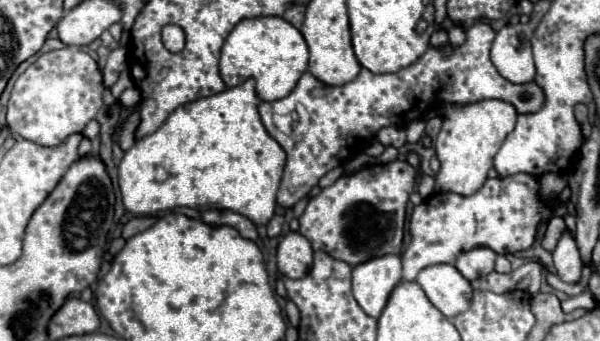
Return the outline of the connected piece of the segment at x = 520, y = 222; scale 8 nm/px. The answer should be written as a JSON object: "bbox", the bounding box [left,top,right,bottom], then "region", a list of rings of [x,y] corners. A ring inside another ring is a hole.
{"bbox":[401,175,551,281],"region":[[[511,175],[511,177],[497,177],[497,179],[487,179],[485,185],[469,197],[455,195],[455,193],[435,193],[429,199],[425,199],[419,207],[415,207],[409,229],[411,229],[411,245],[405,249],[401,255],[403,261],[403,279],[405,281],[415,281],[417,273],[429,265],[435,263],[455,263],[457,255],[465,249],[473,247],[489,247],[495,253],[507,255],[515,251],[529,249],[535,241],[535,229],[539,223],[545,223],[551,217],[551,211],[541,203],[539,199],[539,179],[533,175]]]}

